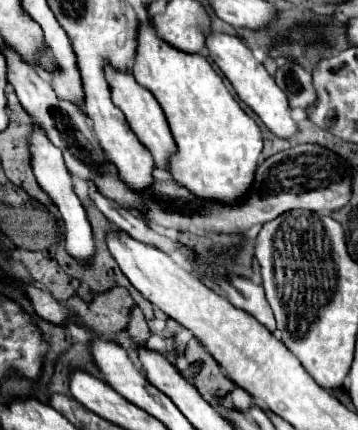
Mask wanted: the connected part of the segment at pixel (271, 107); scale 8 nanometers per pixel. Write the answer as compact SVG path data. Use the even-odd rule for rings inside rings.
M212 32L206 38L206 46L210 50L212 60L218 64L218 68L224 72L224 76L230 80L230 84L234 86L236 94L240 96L242 102L246 102L256 114L258 118L264 122L264 126L280 136L280 138L292 138L298 134L298 124L292 120L292 108L288 104L286 94L278 88L278 84L274 82L274 78L266 72L266 68L254 58L254 54L250 52L250 48L236 36L230 34L218 34Z

